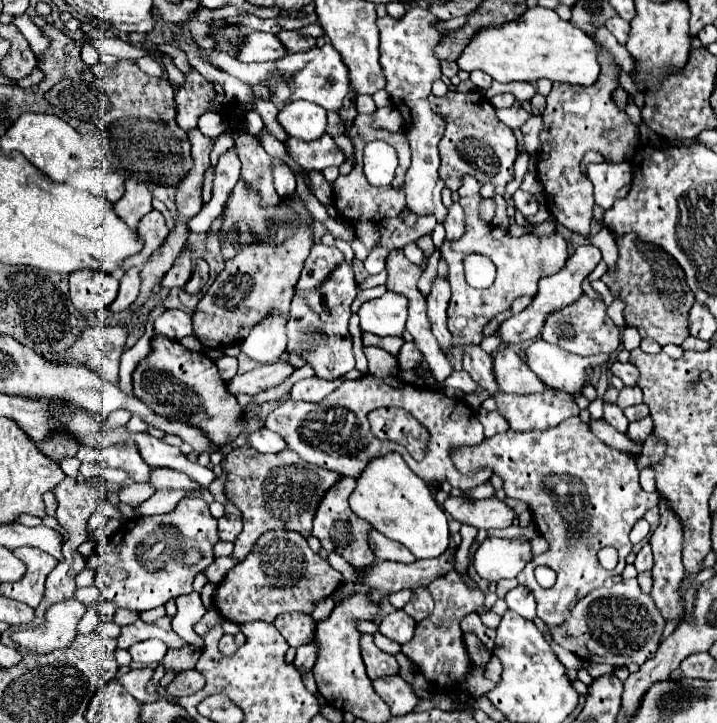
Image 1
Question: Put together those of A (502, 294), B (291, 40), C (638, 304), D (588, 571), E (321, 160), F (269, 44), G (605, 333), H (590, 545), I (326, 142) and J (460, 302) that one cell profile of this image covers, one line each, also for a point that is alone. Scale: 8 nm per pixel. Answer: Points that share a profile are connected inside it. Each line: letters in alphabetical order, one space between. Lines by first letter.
A J
B
C
D H
E I
F
G

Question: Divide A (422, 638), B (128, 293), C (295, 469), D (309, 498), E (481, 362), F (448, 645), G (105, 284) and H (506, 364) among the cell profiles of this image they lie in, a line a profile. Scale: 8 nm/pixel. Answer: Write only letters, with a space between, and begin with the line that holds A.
A F
B
C D
E
G
H

